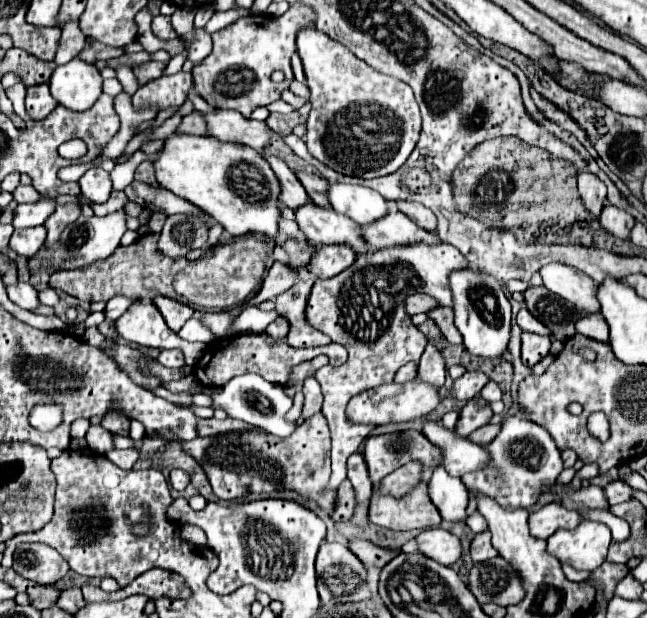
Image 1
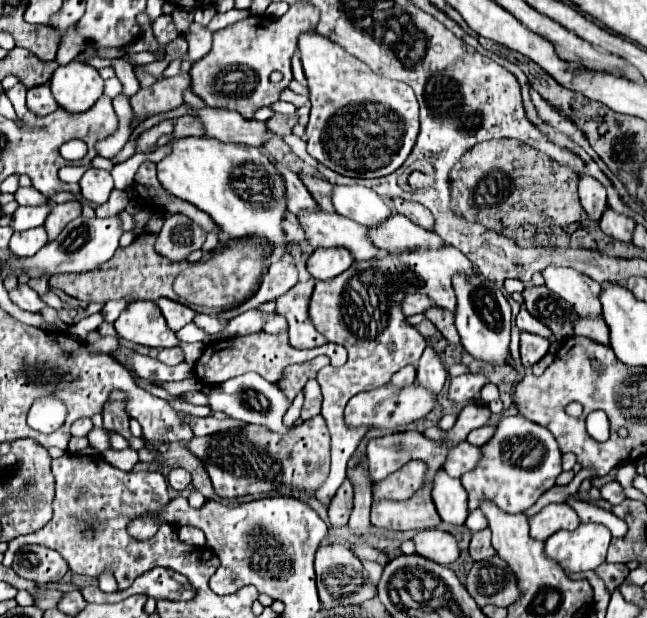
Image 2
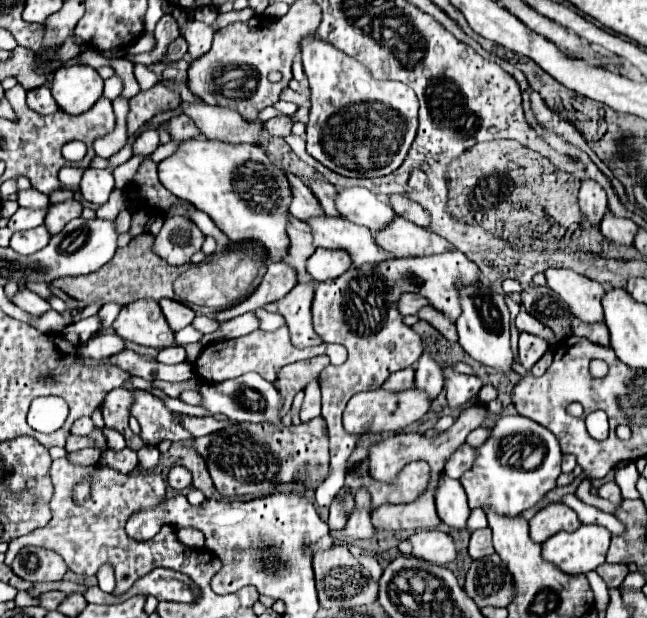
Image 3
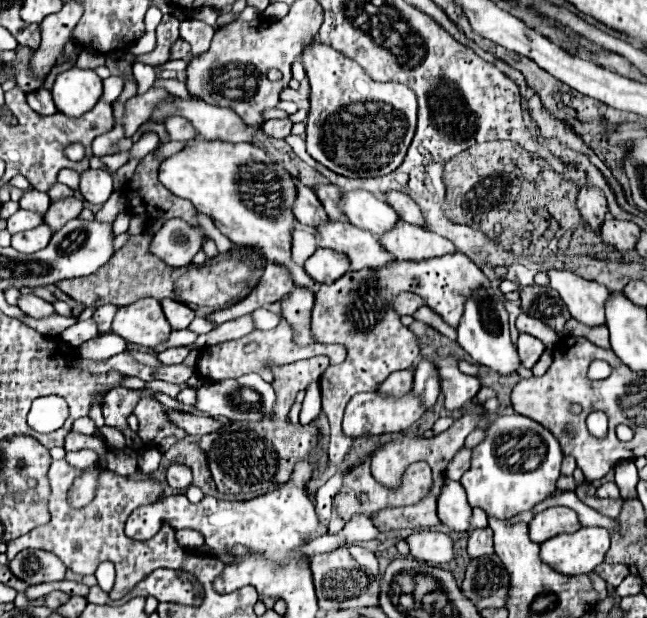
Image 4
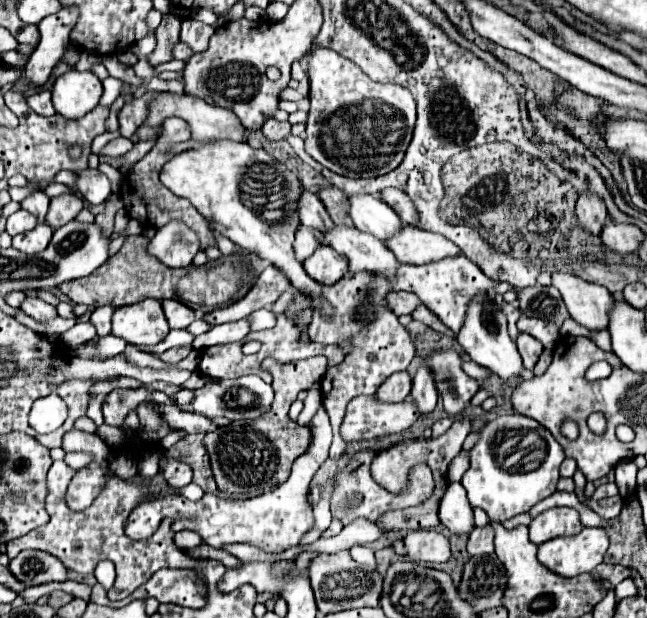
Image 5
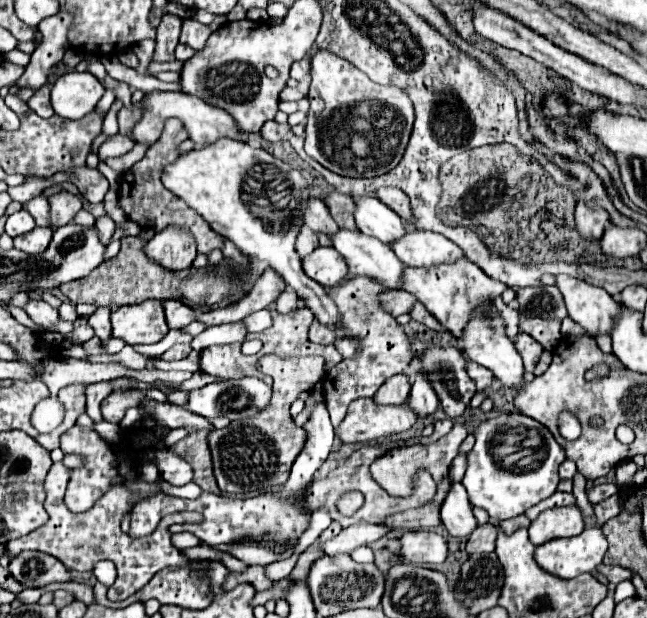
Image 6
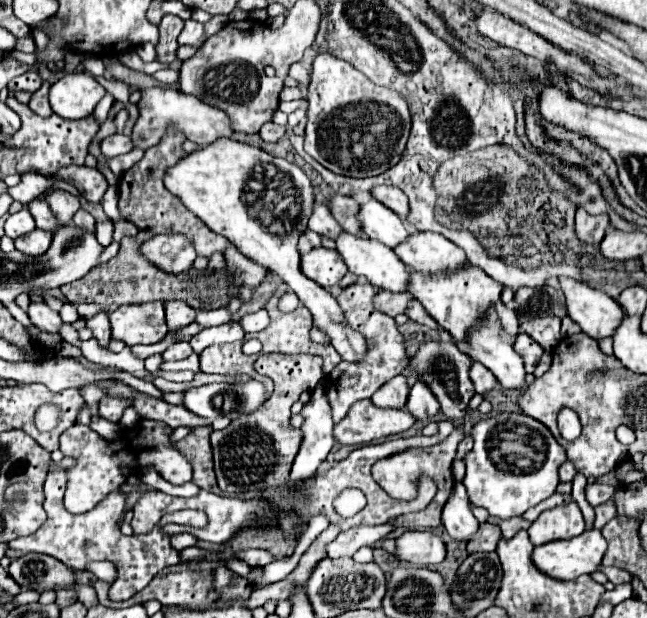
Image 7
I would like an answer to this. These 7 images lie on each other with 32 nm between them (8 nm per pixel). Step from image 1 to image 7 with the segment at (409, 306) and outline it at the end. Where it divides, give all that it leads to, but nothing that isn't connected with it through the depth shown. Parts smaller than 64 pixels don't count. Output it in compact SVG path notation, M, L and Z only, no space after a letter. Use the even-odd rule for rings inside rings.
M380 290L374 298L374 304L380 312L388 314L388 316L398 316L398 314L404 314L408 304L414 300L414 296L410 296L408 292L400 292L400 294L394 294L394 292L386 292L386 290Z

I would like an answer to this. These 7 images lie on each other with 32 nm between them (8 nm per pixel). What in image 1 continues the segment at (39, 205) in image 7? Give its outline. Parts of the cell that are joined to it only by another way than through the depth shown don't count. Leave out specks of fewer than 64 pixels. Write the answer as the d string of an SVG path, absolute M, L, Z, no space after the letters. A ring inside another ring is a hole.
M18 184L16 190L12 192L12 196L16 202L34 202L40 198L40 194L32 186L24 186L24 184Z

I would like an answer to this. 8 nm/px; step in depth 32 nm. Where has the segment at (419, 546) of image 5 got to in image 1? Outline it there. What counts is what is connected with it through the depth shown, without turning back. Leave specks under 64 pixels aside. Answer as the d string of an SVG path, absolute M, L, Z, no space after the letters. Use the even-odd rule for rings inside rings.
M432 528L432 530L424 530L416 536L418 544L420 544L420 552L434 558L436 562L450 566L454 562L460 560L462 556L462 546L460 540L442 528Z

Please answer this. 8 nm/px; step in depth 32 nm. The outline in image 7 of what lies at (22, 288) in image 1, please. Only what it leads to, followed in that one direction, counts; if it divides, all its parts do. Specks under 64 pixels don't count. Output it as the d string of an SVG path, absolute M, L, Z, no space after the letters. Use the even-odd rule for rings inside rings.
M30 302L28 306L28 316L34 322L34 326L38 326L42 332L50 332L56 334L60 328L60 314L56 310L52 310L46 302Z

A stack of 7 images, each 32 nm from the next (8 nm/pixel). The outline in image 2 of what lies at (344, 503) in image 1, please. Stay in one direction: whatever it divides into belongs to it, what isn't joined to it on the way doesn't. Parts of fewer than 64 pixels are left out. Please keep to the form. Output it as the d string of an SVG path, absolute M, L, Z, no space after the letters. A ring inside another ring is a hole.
M346 480L346 482L340 486L340 492L336 492L336 496L332 498L332 504L330 504L330 508L328 508L332 526L344 526L344 524L348 522L350 512L352 512L352 502L354 502L352 484Z

